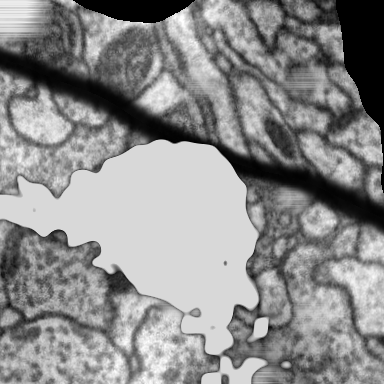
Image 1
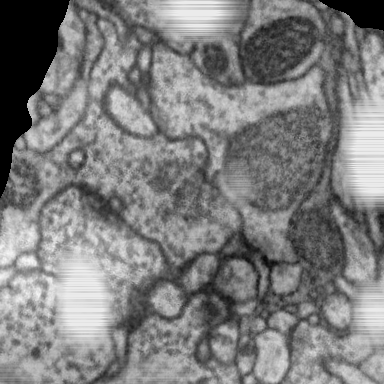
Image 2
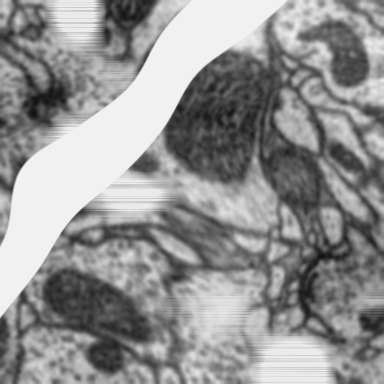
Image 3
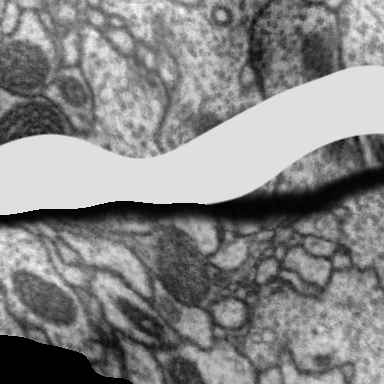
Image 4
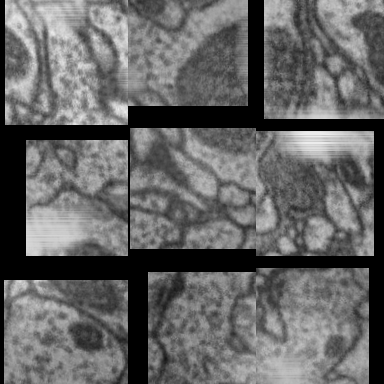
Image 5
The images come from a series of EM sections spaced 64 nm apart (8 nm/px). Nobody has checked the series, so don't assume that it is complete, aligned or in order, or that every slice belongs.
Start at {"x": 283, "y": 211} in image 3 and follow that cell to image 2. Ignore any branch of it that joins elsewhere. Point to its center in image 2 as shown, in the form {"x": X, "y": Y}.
{"x": 284, "y": 279}

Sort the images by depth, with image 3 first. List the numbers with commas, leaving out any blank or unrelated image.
3, 5, 4, 2, 1

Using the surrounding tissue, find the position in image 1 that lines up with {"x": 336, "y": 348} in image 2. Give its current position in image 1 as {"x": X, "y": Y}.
{"x": 331, "y": 252}

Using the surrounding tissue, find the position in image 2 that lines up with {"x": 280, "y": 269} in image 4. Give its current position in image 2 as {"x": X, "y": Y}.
{"x": 280, "y": 331}

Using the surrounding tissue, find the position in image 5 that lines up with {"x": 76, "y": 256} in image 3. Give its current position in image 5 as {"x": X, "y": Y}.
{"x": 106, "y": 226}

